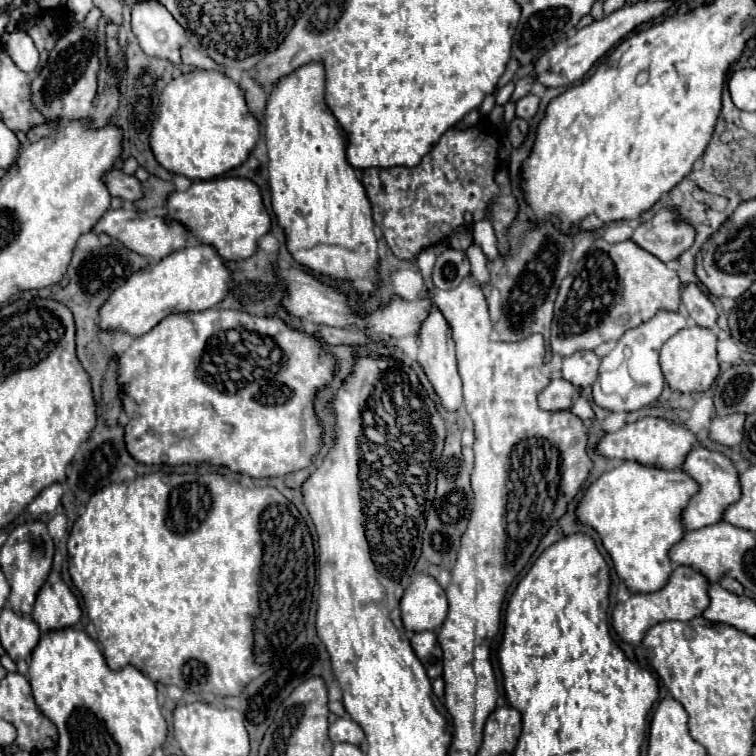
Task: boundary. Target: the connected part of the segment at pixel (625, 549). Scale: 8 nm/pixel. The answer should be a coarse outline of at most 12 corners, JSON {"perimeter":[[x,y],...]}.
{"perimeter":[[623,462],[577,506],[631,592],[657,592],[699,484]]}

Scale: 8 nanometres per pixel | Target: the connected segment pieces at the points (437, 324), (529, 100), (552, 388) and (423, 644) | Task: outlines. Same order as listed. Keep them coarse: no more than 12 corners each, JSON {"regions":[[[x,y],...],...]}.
{"regions":[[[439,310],[417,334],[423,366],[443,408],[463,406],[451,328]],[[527,94],[517,102],[517,118],[529,120],[539,110],[539,98]],[[563,378],[539,394],[543,410],[571,410],[577,388]],[[415,632],[411,648],[431,680],[443,674],[435,632]]]}

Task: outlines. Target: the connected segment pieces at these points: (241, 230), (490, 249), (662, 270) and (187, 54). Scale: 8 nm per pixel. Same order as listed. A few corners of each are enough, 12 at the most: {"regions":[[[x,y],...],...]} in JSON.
{"regions":[[[233,176],[167,200],[225,260],[253,256],[271,230],[259,186]],[[491,220],[473,226],[473,242],[481,246],[487,260],[495,260],[497,238]],[[633,240],[591,248],[555,300],[551,350],[619,340],[681,280]],[[181,46],[183,64],[221,70],[207,54],[189,46]]]}

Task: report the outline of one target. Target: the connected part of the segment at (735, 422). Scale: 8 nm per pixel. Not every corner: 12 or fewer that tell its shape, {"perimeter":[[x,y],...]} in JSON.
{"perimeter":[[745,414],[713,418],[711,440],[737,446],[743,438]]}

